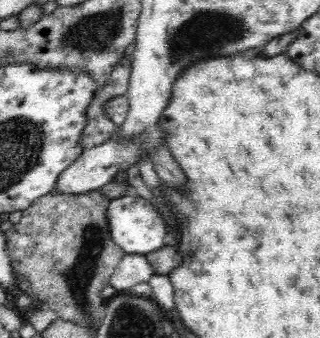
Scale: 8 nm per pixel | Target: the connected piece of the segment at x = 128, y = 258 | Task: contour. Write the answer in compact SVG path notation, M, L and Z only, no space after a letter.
M124 255L113 271L109 284L118 293L130 291L130 287L137 283L144 283L150 279L152 268L146 257L140 255Z

